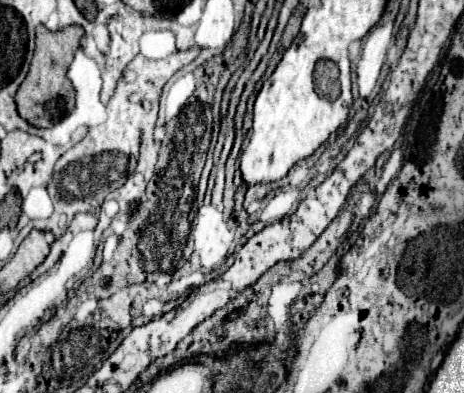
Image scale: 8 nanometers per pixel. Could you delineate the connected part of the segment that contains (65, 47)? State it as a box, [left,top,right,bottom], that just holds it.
[16,25,82,127]

